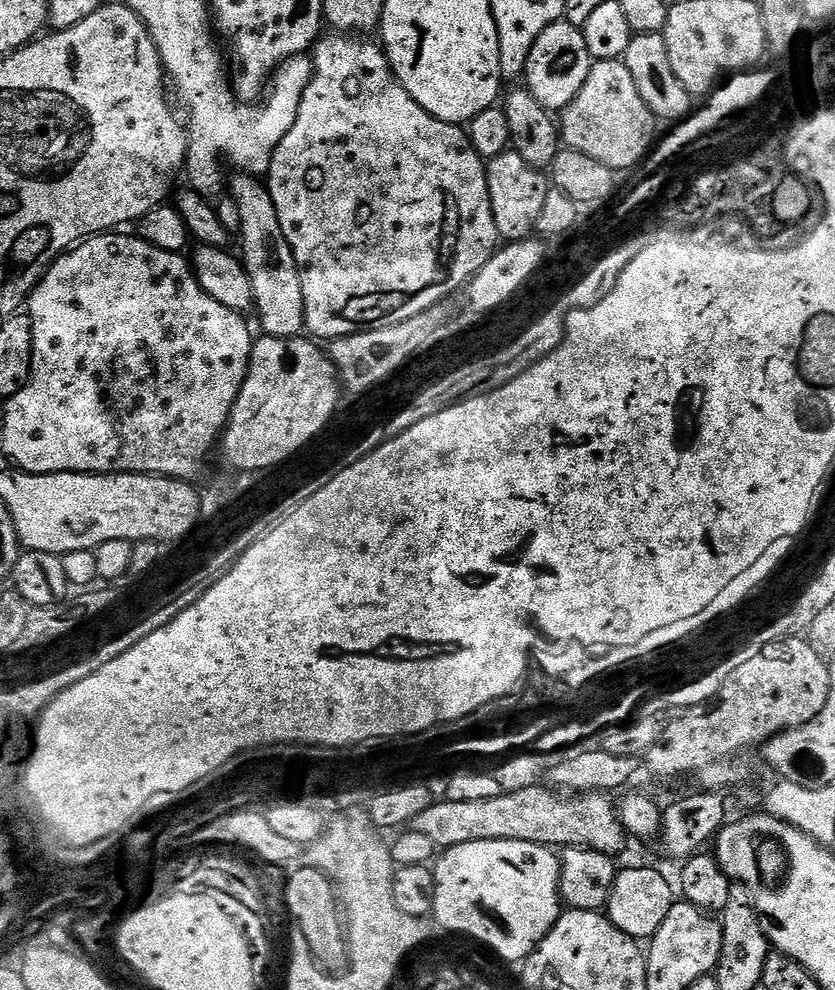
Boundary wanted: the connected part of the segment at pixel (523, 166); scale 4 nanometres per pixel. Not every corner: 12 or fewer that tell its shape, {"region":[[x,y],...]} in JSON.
{"region":[[515,150],[487,161],[501,241],[527,240],[550,180]]}

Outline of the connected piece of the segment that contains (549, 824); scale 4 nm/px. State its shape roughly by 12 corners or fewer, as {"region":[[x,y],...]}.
{"region":[[535,786],[440,798],[412,820],[440,850],[487,840],[623,850],[611,795]]}

